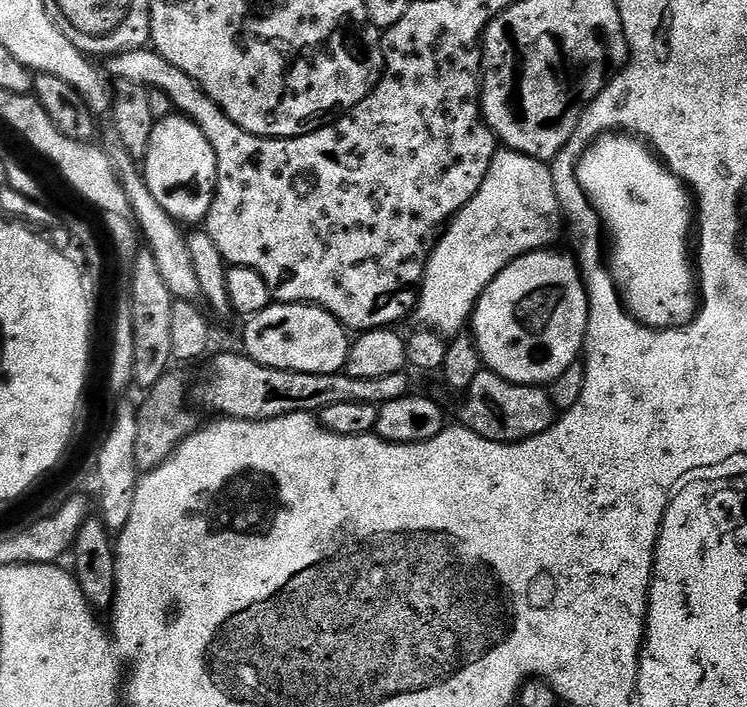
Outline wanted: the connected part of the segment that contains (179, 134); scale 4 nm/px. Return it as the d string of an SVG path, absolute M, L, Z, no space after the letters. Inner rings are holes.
M173 114L159 117L153 123L148 153L142 161L142 175L162 210L181 225L196 226L199 220L207 221L216 193L216 155L214 146L210 146L206 134L202 134L193 120Z

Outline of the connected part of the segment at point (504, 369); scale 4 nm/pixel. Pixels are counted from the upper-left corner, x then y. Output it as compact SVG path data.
M556 251L528 252L510 262L510 266L486 286L470 317L470 335L476 342L483 367L515 384L547 386L562 374L562 370L566 370L566 366L577 363L584 351L588 291L584 289L584 280L575 259Z

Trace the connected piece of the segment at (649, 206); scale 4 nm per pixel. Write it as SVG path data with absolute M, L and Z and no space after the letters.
M605 134L597 138L584 151L576 177L588 195L588 201L596 207L607 239L608 236L612 239L610 271L628 311L650 328L675 328L687 324L698 311L698 276L690 251L694 197L688 185L679 180L643 140L627 134Z

